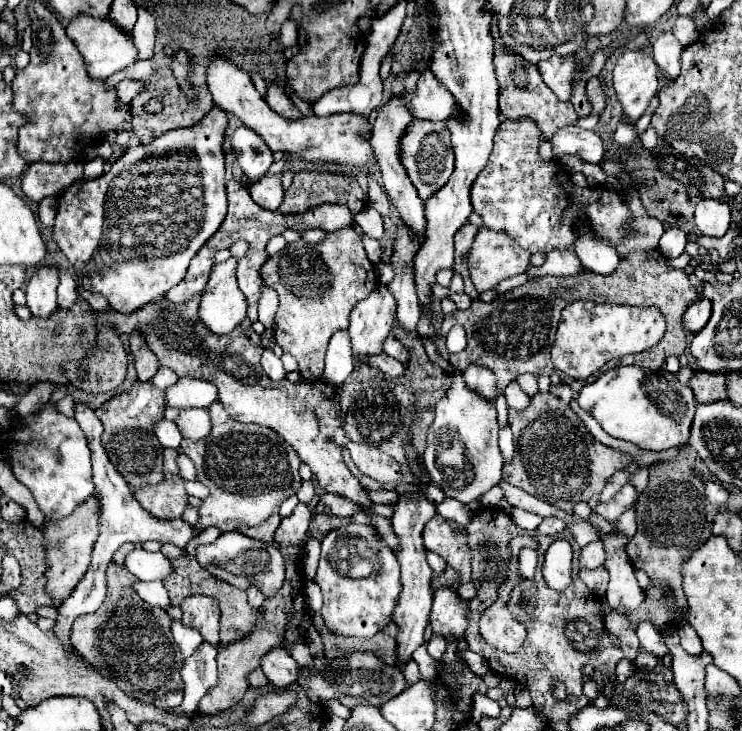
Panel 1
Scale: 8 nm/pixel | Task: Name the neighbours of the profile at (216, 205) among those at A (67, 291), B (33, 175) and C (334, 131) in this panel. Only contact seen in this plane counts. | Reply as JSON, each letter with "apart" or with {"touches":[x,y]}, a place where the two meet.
{"A":{"touches":[74,275]},"B":{"touches":[70,185]},"C":{"touches":[221,108]}}

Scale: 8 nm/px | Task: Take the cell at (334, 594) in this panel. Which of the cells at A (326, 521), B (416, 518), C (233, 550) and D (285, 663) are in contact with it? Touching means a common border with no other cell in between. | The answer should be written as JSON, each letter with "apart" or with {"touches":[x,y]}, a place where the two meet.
{"A":{"touches":[335,528]},"B":{"touches":[401,584]},"C":"apart","D":"apart"}

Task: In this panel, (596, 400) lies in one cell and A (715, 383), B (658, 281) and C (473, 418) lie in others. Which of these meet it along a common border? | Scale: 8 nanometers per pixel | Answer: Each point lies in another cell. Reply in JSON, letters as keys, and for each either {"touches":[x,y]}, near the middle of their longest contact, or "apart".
{"A":{"touches":[693,393]},"B":{"touches":[644,367]},"C":"apart"}

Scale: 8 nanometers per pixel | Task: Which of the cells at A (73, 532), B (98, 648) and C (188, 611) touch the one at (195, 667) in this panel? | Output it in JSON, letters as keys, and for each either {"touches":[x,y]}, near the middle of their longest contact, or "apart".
{"A":"apart","B":{"touches":[182,676]},"C":{"touches":[211,643]}}

